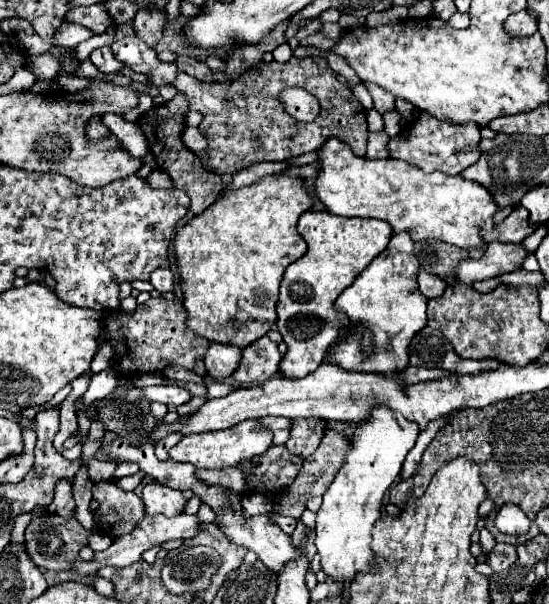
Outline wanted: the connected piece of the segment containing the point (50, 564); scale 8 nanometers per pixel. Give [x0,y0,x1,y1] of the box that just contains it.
[25,514,91,572]

